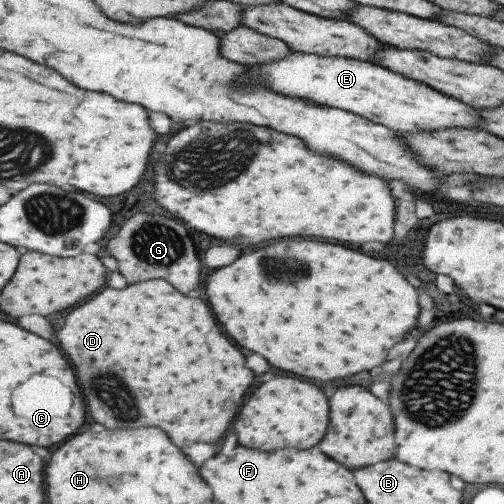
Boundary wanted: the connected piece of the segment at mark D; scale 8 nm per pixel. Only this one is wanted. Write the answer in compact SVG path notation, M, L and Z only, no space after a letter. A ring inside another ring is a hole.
M167 280L131 284L125 290L103 290L67 314L57 338L77 368L93 420L107 428L159 426L183 450L197 442L219 442L255 382L253 370L245 366L245 354L221 330L209 304L177 292Z

